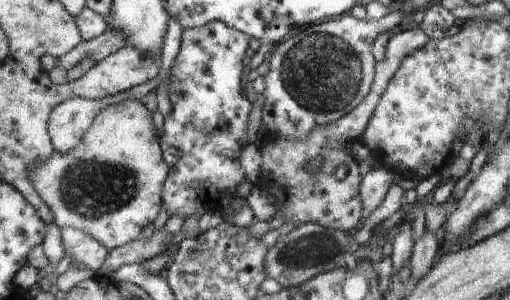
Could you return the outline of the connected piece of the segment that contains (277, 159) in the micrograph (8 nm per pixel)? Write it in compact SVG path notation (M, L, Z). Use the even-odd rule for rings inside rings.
M419 27L394 34L386 46L384 60L376 64L374 84L371 84L370 92L362 98L357 109L353 109L332 124L316 126L308 134L306 140L290 140L278 134L273 135L269 131L265 136L262 134L264 144L258 147L260 158L262 158L262 168L253 185L258 189L266 190L273 197L275 214L282 213L284 224L288 222L300 226L306 222L314 222L328 230L340 230L340 232L352 234L352 228L360 222L362 202L358 196L358 190L360 190L358 160L352 156L352 152L350 154L346 152L346 144L348 140L356 142L365 133L382 94L386 91L388 84L393 81L394 74L401 68L402 61L425 46L429 40L429 36ZM317 157L322 159L322 166L316 172L308 172L306 164ZM340 164L348 166L349 169L348 174L342 180L338 180L335 174Z

